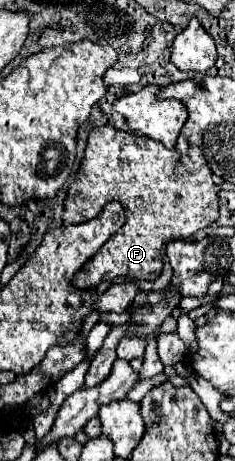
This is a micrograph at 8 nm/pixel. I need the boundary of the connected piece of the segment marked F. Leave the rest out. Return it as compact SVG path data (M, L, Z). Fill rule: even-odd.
M101 126L89 134L87 150L81 160L81 168L75 176L75 182L69 186L63 222L66 226L93 220L101 214L101 208L109 202L121 202L127 214L127 224L123 224L117 234L113 234L103 248L75 274L73 284L81 290L95 288L103 280L115 280L117 276L131 276L143 280L155 280L163 272L163 254L161 248L175 238L191 238L199 230L207 228L219 216L219 196L217 184L213 182L213 172L205 160L205 154L199 146L189 146L187 154L179 154L175 148L165 148L159 140L139 136L133 132L117 130L115 126Z

